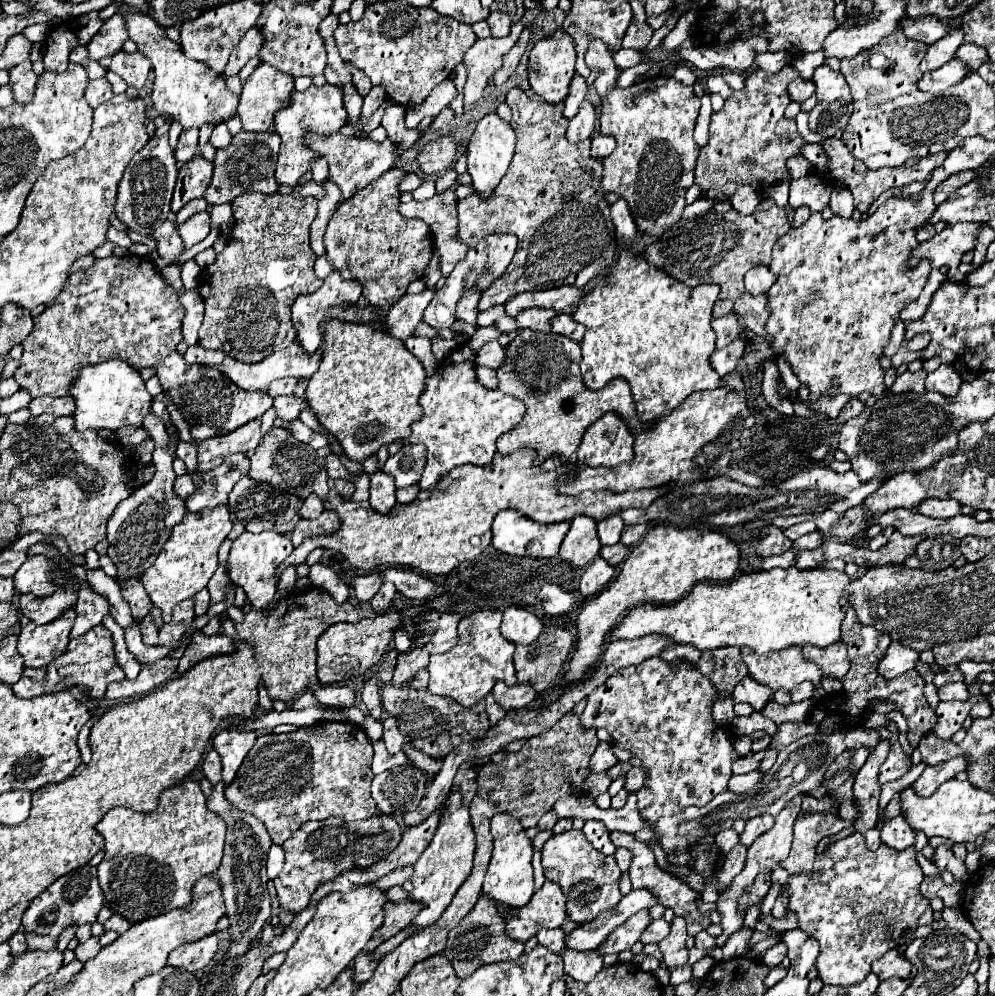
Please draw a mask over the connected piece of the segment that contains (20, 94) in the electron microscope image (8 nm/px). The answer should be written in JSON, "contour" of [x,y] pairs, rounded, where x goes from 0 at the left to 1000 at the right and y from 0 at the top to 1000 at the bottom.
{"contour":[[[22,62],[12,66],[10,70],[10,82],[8,86],[12,88],[14,100],[18,104],[28,104],[34,98],[34,74],[32,74],[32,62]]]}

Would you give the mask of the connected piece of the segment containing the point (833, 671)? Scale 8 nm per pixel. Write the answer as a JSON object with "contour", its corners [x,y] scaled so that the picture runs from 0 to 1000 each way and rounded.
{"contour":[[[840,645],[832,651],[822,651],[822,649],[810,647],[806,651],[806,657],[812,665],[818,665],[826,673],[826,679],[834,679],[838,683],[846,683],[854,671],[854,665],[850,659],[850,649],[846,649],[846,645]]]}

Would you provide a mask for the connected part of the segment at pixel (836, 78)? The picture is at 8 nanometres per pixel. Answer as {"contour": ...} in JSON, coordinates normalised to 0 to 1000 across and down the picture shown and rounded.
{"contour":[[[830,64],[822,66],[818,76],[820,106],[814,110],[814,131],[826,137],[838,137],[854,118],[856,98],[850,80],[844,72],[834,70]]]}

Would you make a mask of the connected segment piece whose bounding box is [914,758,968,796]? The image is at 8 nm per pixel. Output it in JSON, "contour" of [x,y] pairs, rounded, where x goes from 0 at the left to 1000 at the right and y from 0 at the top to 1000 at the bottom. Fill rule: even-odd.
{"contour":[[[957,761],[947,767],[941,767],[941,769],[931,769],[927,779],[919,785],[919,793],[927,799],[935,799],[943,787],[947,787],[949,783],[955,783],[963,775],[971,773],[971,767],[973,767],[971,761]]]}

